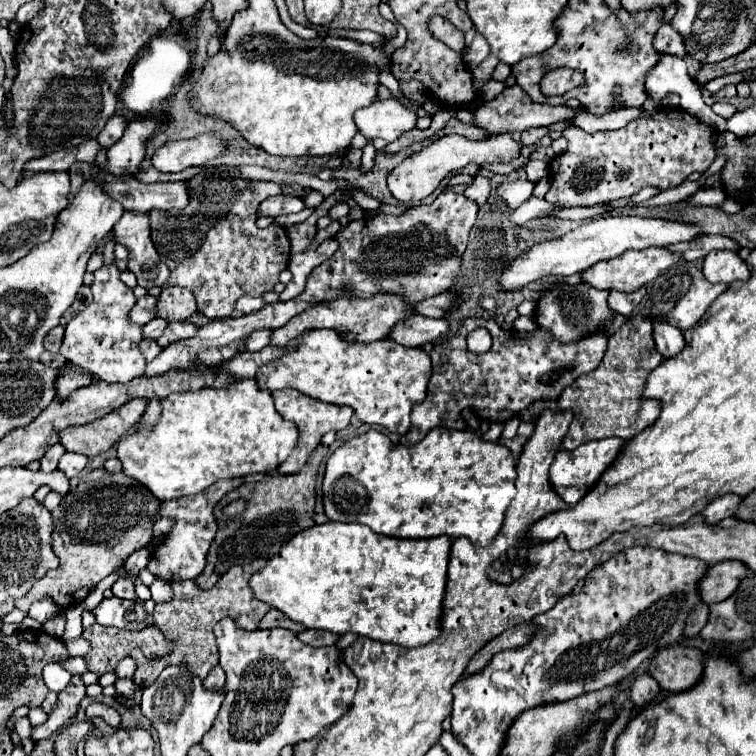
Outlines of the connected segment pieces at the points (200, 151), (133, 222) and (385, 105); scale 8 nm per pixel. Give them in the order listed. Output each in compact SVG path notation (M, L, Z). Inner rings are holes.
M202 134L190 140L170 140L152 154L152 166L160 172L182 172L190 166L204 164L224 152L224 142L218 136Z
M124 212L124 216L114 224L112 234L118 244L128 248L128 270L136 274L138 286L148 290L154 286L164 286L170 270L160 260L150 240L148 216Z
M378 100L372 106L356 110L354 122L366 138L394 142L400 134L416 126L416 114L400 106L396 100Z

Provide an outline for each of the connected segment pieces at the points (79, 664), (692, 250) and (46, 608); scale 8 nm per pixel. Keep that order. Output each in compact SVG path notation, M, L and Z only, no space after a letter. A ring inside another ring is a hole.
M70 656L66 662L60 662L62 664L62 668L64 670L68 670L70 674L84 674L86 672L86 664L84 664L84 660L80 658L80 656Z
M700 236L700 238L694 238L694 242L680 242L680 244L674 244L670 246L668 250L672 252L682 252L684 260L698 260L698 258L704 258L708 252L712 250L720 250L720 248L730 248L730 250L738 250L740 246L730 240L730 238L724 238L724 236Z
M40 600L40 602L34 602L32 606L30 606L30 610L28 610L28 618L32 618L32 620L36 620L36 622L40 622L40 624L44 624L46 620L50 620L52 616L56 616L56 614L62 614L64 612L64 608L60 608L60 606L56 606L52 600Z

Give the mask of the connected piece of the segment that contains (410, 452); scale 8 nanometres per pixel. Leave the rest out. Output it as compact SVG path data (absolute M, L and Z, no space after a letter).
M434 428L422 442L406 448L391 444L387 435L371 429L344 442L328 458L322 480L324 514L338 522L366 524L372 532L394 538L434 538L446 534L450 538L466 536L488 546L502 528L506 506L514 498L514 482L516 466L512 454L502 444L486 442L470 430Z

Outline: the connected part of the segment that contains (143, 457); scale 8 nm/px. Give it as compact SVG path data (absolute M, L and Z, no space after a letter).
M254 380L232 382L230 386L216 390L204 388L198 392L170 394L160 400L160 406L162 412L158 422L154 426L142 426L134 434L126 434L118 440L116 452L122 462L122 472L142 482L142 486L146 486L162 502L198 494L216 480L244 478L276 470L298 442L298 428L294 428L294 422L286 422L280 414L276 414L272 394L268 390L260 390Z

